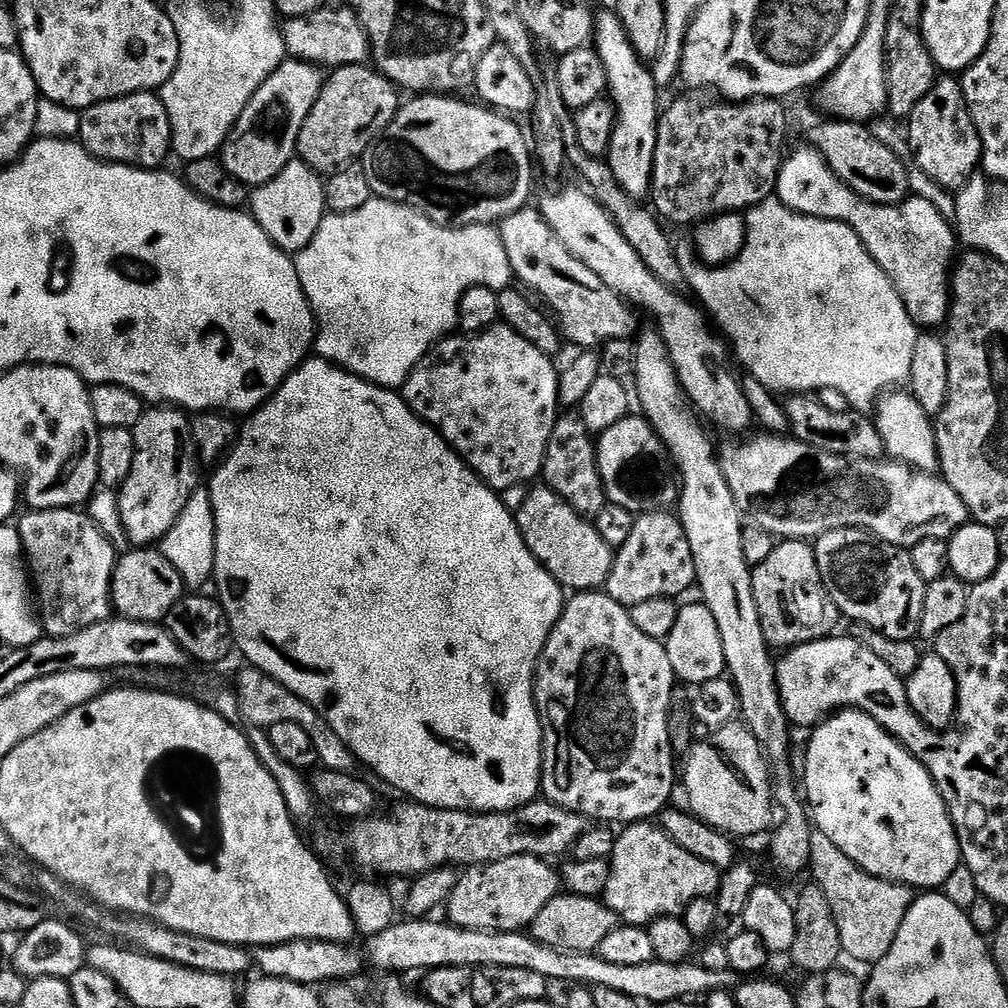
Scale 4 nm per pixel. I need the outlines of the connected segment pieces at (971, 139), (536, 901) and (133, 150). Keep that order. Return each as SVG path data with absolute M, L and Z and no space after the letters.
M944 74L936 84L914 106L911 116L907 117L910 146L915 156L914 164L923 175L949 190L959 190L977 175L984 158L982 138L974 124L964 97L964 86L959 79Z
M539 856L502 858L502 862L478 864L457 879L446 905L447 919L459 928L483 932L519 932L542 914L542 906L561 891L562 880L547 859Z
M131 92L129 96L119 96L116 100L103 100L101 104L83 109L78 140L91 156L96 156L102 161L159 169L163 165L160 163L172 152L172 127L166 114L166 106L156 92Z

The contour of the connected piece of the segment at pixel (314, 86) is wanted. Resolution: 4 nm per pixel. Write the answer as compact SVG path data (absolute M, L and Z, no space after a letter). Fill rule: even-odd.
M285 59L284 64L258 86L254 98L250 98L246 110L242 110L238 122L230 130L222 149L226 170L249 186L265 184L277 176L296 156L302 122L306 122L306 114L314 110L325 79L325 73L317 65Z

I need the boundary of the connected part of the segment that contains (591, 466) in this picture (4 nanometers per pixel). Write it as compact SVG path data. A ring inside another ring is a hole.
M568 410L557 415L546 446L542 480L582 517L595 518L609 503L596 457L596 440L575 411Z

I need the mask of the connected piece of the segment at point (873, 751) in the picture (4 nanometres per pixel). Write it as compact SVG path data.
M841 710L826 720L820 721L815 728L811 729L808 740L808 757L804 760L804 784L808 787L806 792L806 804L810 809L811 819L815 827L820 829L826 836L831 838L839 850L850 857L854 863L870 875L888 880L890 883L905 884L913 890L936 890L944 884L956 872L956 867L961 867L960 839L956 837L956 828L952 824L952 816L948 813L948 807L944 805L944 799L932 781L932 776L924 768L924 764L917 756L912 756L904 747L896 741L870 714L855 710Z

